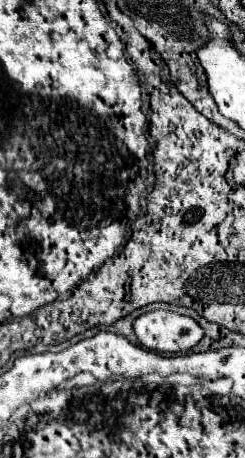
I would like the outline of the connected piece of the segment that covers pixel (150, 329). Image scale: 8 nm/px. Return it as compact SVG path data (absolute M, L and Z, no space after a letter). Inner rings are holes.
M169 310L145 312L135 320L133 328L147 350L171 354L191 350L205 336L203 328L191 316Z

